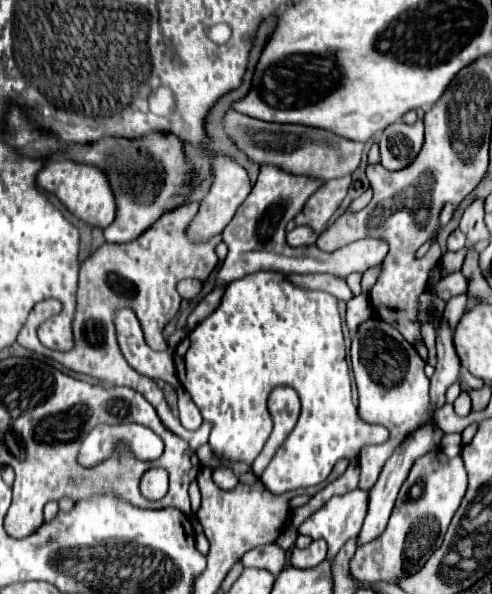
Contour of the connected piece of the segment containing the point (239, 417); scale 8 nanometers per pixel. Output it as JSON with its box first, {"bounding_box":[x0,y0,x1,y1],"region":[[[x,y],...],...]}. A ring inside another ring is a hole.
{"bounding_box":[173,271,389,495],"region":[[[257,271],[229,283],[219,307],[179,343],[173,357],[179,381],[185,389],[189,389],[189,395],[199,407],[203,419],[213,425],[209,437],[211,449],[229,461],[243,461],[249,465],[267,443],[273,429],[273,421],[267,411],[267,397],[271,389],[289,385],[299,393],[301,415],[297,427],[287,435],[285,443],[277,449],[261,475],[263,485],[271,493],[281,495],[285,491],[323,483],[339,459],[353,461],[363,445],[383,443],[389,435],[385,427],[367,425],[359,419],[357,405],[351,397],[351,377],[345,355],[341,315],[333,295],[297,287],[279,271]]]}

